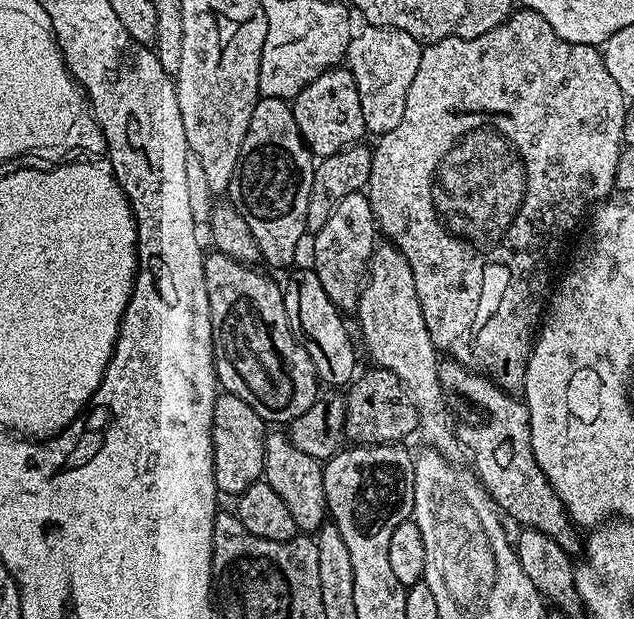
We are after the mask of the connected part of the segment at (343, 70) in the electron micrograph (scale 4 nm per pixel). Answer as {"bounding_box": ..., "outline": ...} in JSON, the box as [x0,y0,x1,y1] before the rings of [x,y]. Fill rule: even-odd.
{"bounding_box":[290,65,365,156],"outline":[[[337,65],[314,77],[314,81],[310,81],[310,85],[306,85],[291,100],[290,106],[304,143],[313,156],[333,155],[344,147],[359,144],[363,140],[360,138],[365,138],[362,101],[358,101],[358,85],[347,66]]]}

